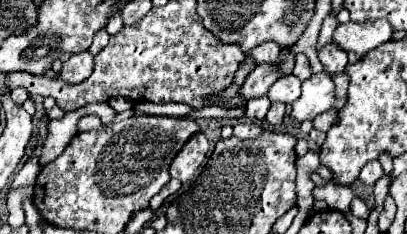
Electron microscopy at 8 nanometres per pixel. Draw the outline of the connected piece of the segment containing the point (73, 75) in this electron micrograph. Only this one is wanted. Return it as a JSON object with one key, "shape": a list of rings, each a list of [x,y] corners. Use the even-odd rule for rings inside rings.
{"shape":[[[84,51],[84,53],[70,55],[70,59],[64,61],[60,77],[68,83],[82,83],[84,79],[90,77],[92,69],[94,69],[94,59],[88,51]]]}

